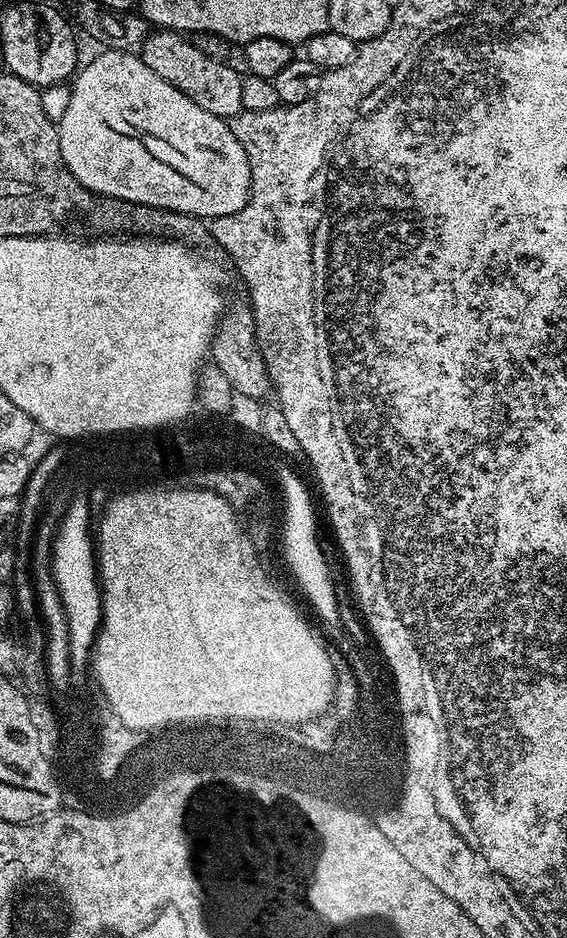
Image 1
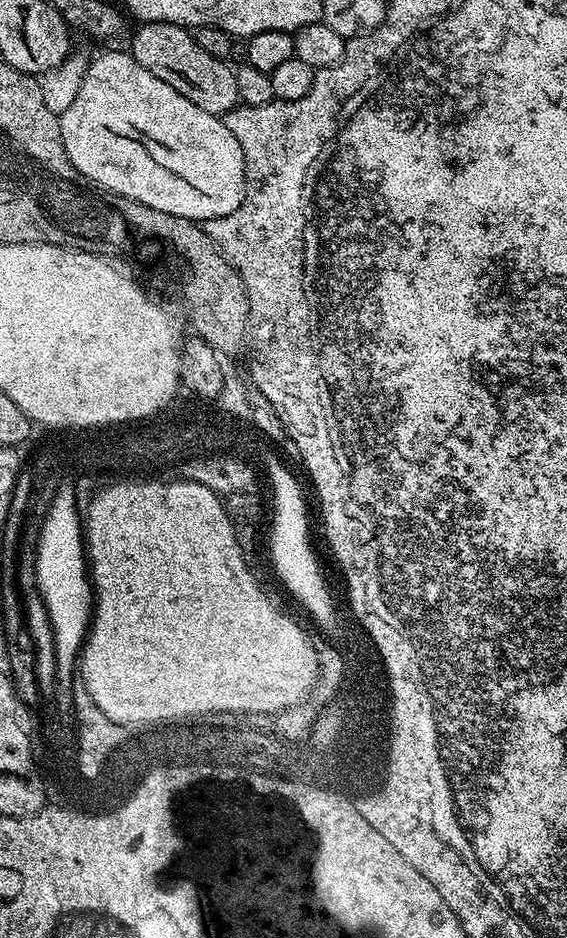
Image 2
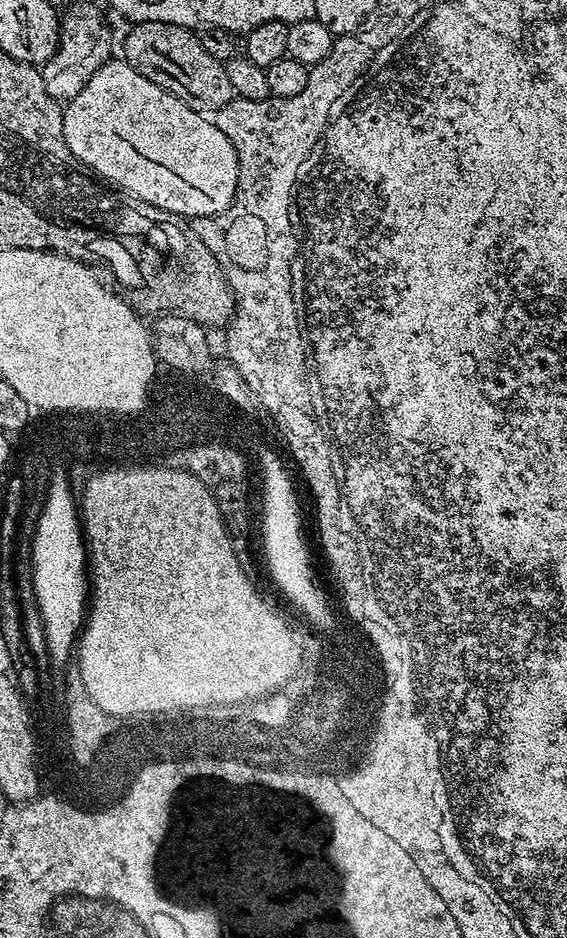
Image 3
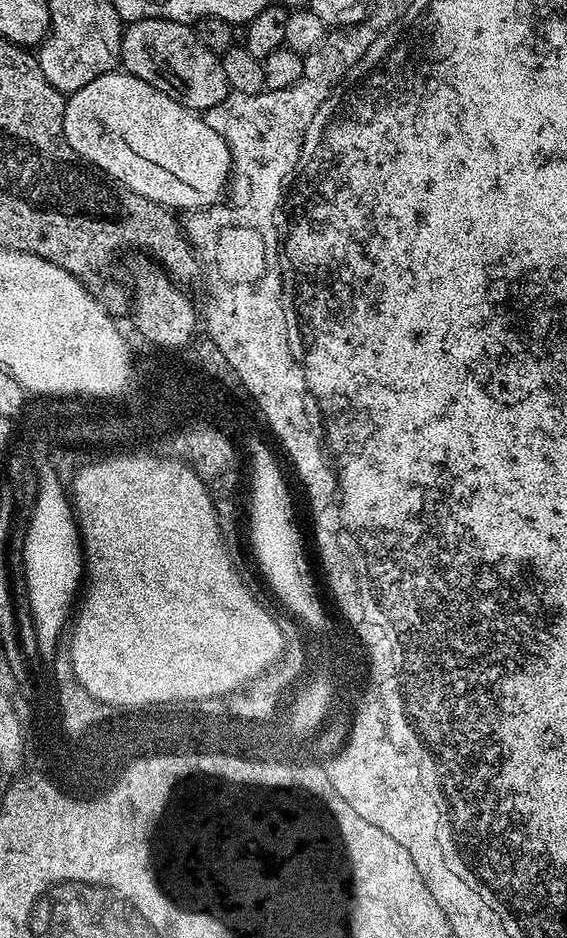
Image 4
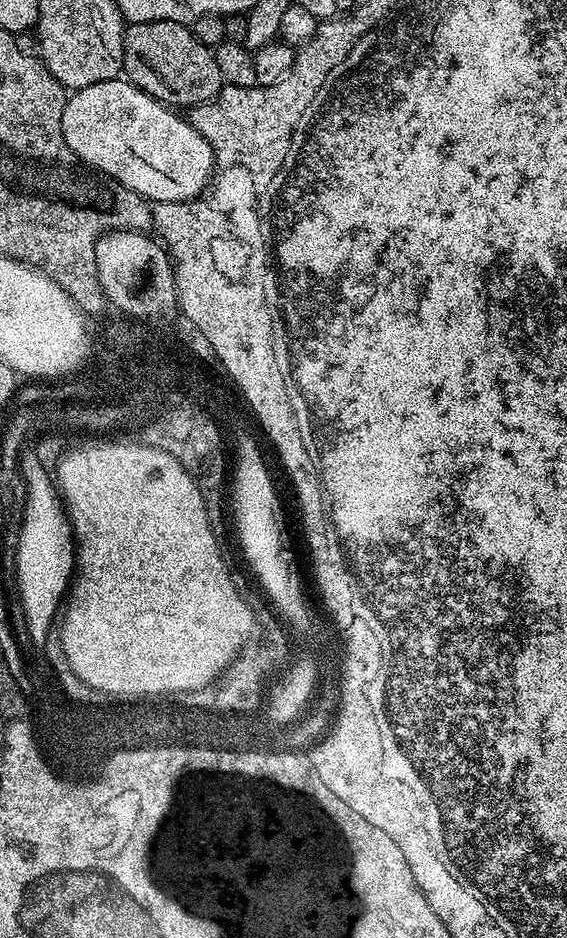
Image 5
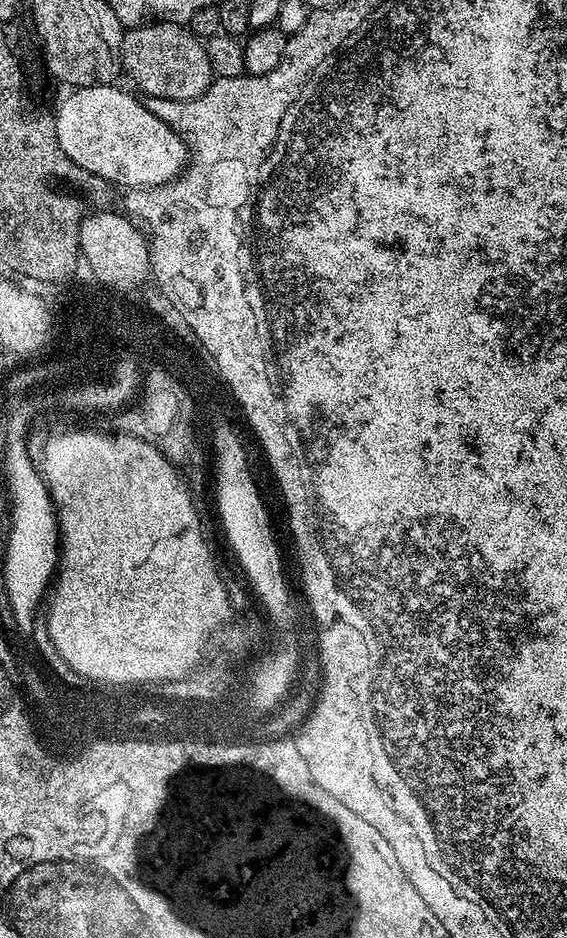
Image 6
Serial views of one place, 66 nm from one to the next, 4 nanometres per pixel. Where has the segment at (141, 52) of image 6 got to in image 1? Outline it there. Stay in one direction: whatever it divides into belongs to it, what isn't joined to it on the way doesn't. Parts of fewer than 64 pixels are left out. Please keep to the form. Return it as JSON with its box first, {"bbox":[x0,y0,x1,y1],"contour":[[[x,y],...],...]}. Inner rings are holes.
{"bbox":[142,30,242,116],"contour":[[[171,30],[153,31],[145,39],[142,58],[158,78],[166,78],[170,86],[182,90],[190,102],[198,102],[202,110],[215,116],[239,116],[242,109],[242,76],[231,68],[231,63],[207,57],[192,44],[187,35]]]}

